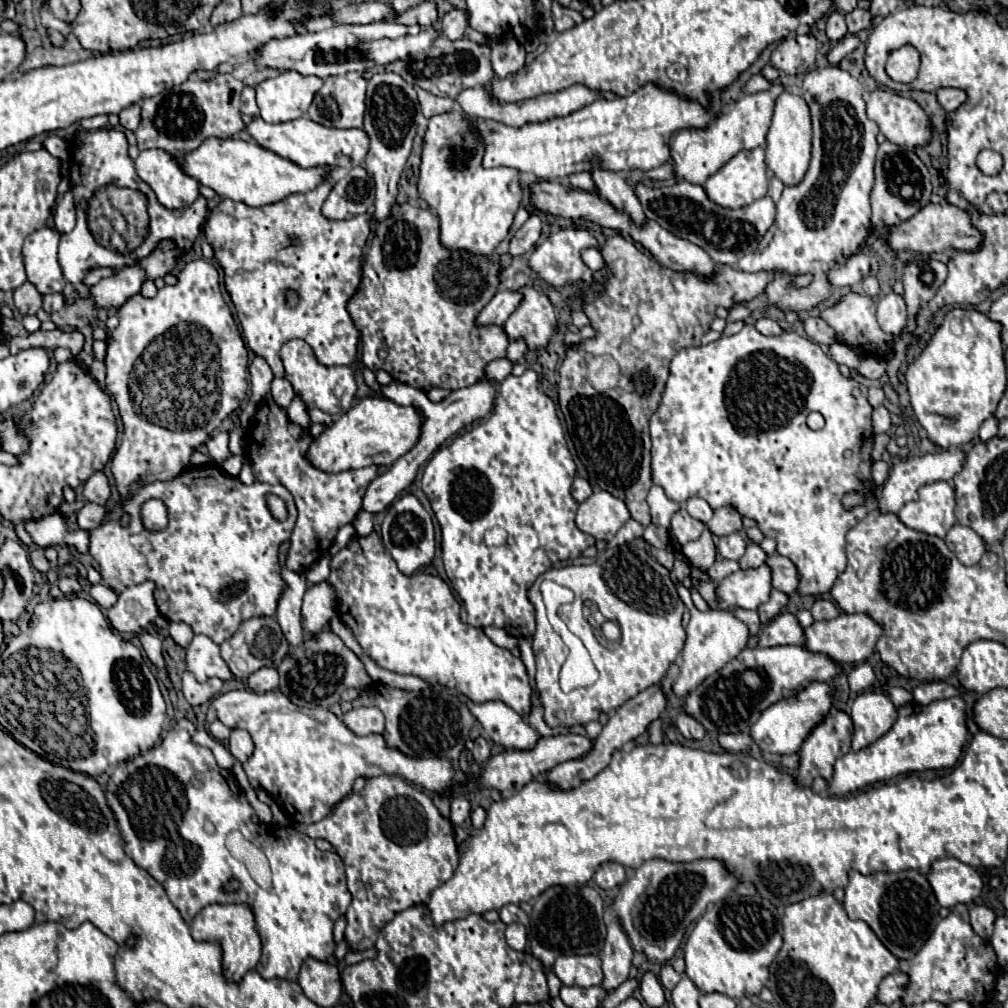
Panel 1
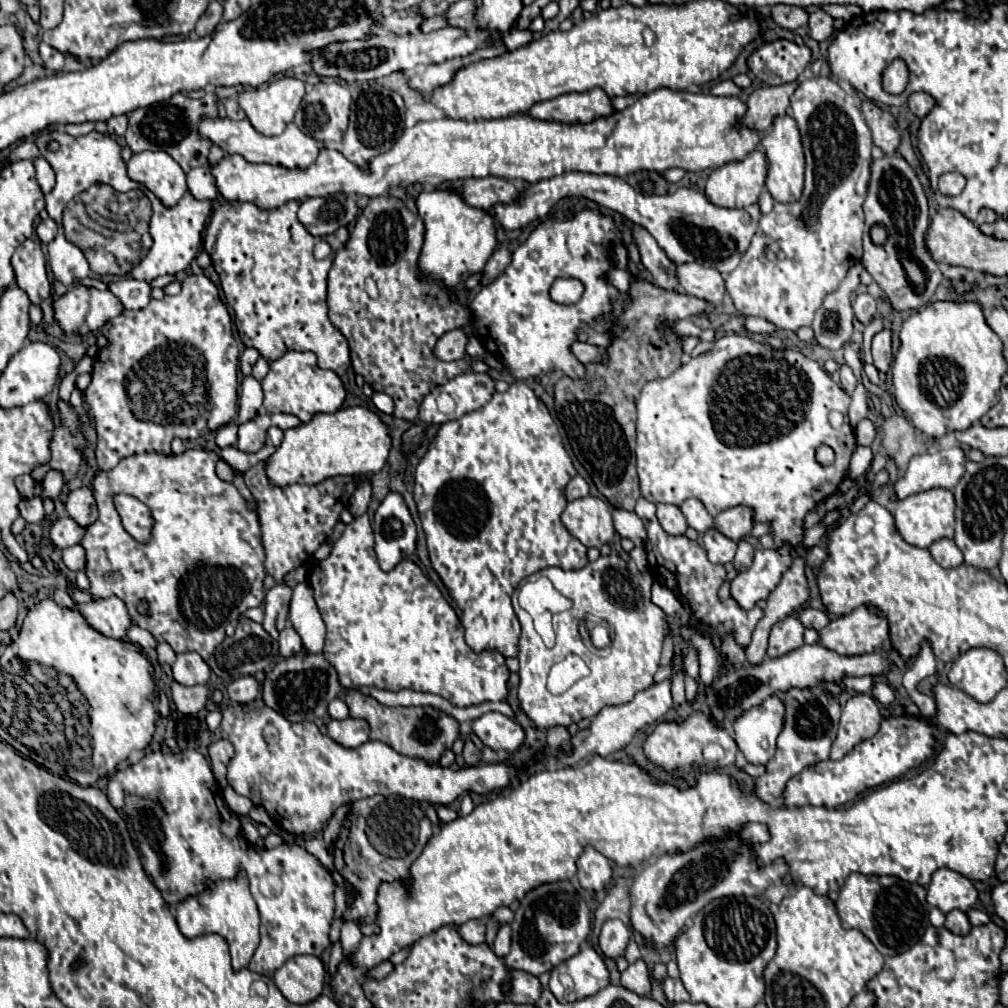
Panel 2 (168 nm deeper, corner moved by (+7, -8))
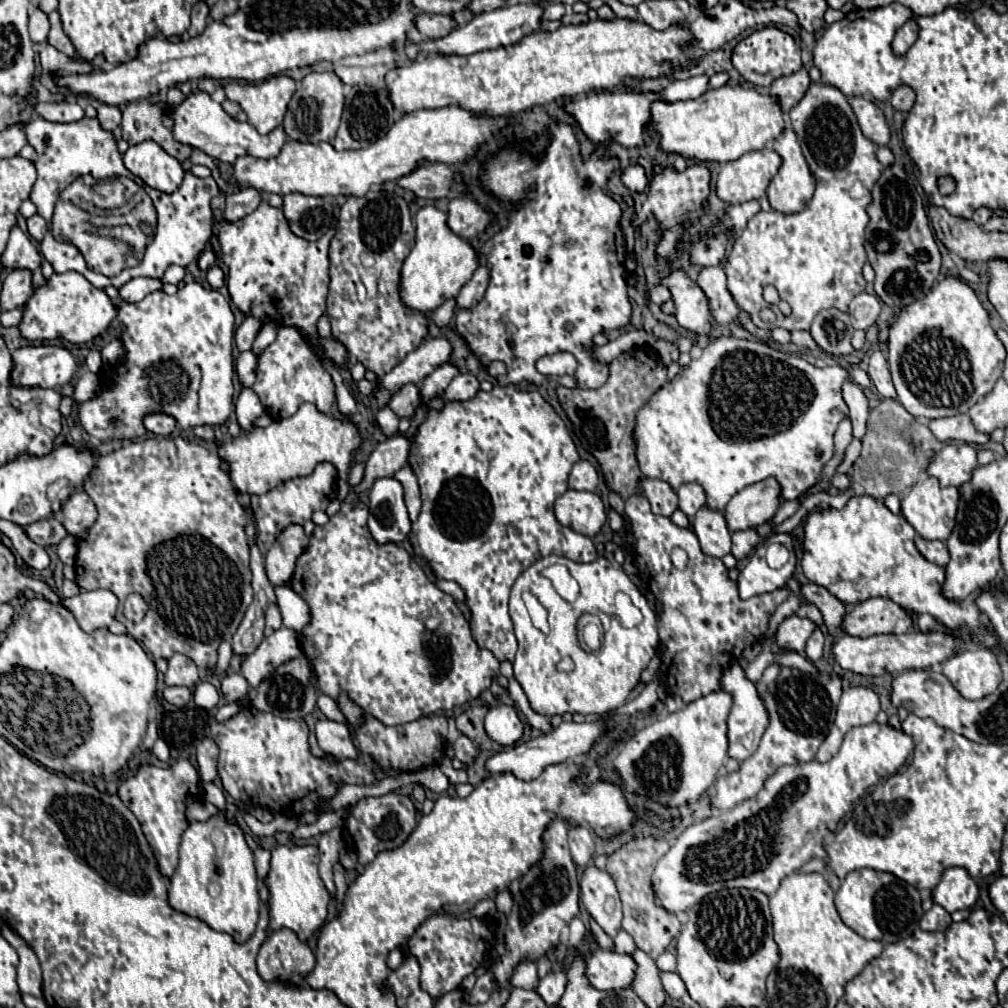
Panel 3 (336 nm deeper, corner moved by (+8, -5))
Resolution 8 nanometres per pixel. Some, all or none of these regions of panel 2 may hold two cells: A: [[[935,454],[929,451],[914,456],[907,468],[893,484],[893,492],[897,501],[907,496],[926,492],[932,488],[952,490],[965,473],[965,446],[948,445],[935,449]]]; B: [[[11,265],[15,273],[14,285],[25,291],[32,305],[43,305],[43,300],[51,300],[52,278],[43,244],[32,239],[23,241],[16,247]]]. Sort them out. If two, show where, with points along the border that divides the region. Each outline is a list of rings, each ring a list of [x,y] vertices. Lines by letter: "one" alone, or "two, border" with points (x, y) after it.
A: one
B: one

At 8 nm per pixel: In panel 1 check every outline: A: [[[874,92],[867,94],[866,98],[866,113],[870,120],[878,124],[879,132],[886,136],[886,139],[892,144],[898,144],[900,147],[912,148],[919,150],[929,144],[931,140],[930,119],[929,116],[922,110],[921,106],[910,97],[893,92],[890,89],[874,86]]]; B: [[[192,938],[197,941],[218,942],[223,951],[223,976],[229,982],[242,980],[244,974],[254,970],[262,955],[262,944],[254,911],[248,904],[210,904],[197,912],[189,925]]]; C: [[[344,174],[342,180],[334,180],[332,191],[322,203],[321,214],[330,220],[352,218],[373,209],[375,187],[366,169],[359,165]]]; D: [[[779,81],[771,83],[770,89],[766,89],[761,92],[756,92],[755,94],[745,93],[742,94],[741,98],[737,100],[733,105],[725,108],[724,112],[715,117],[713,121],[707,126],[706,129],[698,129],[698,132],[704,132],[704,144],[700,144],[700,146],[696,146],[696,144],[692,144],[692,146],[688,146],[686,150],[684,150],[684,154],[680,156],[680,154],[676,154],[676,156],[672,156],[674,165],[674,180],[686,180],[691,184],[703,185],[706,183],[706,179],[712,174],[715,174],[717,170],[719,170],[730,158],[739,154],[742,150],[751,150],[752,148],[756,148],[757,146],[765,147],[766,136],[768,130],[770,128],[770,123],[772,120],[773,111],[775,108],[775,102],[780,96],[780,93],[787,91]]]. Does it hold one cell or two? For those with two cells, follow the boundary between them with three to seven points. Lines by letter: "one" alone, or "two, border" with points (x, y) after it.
A: one
B: one
C: one
D: one

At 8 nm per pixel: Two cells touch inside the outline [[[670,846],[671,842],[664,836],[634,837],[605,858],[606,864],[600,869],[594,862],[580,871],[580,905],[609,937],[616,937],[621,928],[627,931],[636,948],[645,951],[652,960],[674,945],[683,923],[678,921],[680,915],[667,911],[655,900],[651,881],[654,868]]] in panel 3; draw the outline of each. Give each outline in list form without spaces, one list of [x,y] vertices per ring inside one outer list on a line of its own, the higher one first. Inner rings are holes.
[[[634,837],[622,845],[617,851],[604,859],[605,870],[608,870],[616,882],[623,911],[623,921],[621,928],[627,931],[632,937],[636,948],[645,951],[652,960],[658,958],[663,951],[674,945],[674,941],[679,936],[683,921],[678,921],[680,915],[664,909],[663,905],[655,900],[655,892],[652,885],[652,875],[654,868],[660,859],[669,851],[671,842],[661,837]]]
[[[596,862],[587,865],[580,871],[580,905],[590,914],[590,917],[602,927],[609,937],[616,937],[623,921],[622,904],[616,882],[603,866],[596,867]]]

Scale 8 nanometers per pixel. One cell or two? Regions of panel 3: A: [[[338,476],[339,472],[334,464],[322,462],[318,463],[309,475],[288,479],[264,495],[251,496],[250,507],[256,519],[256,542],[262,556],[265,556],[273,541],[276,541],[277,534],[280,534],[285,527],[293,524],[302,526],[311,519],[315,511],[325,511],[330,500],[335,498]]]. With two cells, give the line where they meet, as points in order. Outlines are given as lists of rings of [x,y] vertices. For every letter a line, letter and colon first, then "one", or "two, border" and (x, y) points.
A: one

